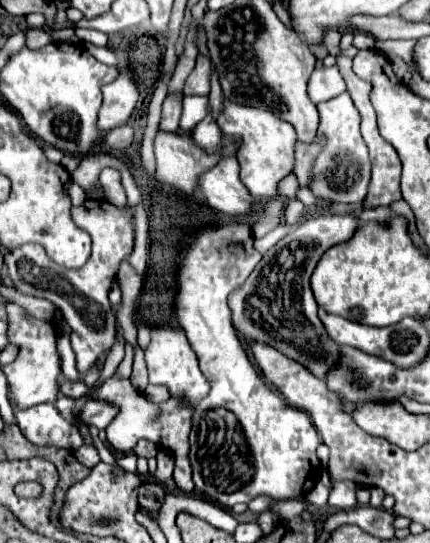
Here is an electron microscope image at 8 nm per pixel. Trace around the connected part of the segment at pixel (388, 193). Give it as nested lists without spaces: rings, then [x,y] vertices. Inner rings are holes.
[[[328,32],[326,34],[326,40],[324,40],[324,46],[328,50],[328,54],[332,56],[338,56],[338,68],[346,80],[346,86],[348,86],[348,94],[352,96],[360,116],[362,116],[362,138],[370,150],[370,160],[372,160],[372,178],[370,178],[370,184],[368,184],[368,194],[364,198],[364,204],[362,208],[378,208],[378,206],[390,206],[392,202],[396,200],[402,200],[402,192],[400,192],[400,172],[402,172],[402,162],[394,150],[394,146],[390,142],[386,142],[380,132],[378,132],[378,124],[376,124],[376,112],[368,100],[368,94],[370,94],[370,86],[368,82],[362,82],[354,72],[352,72],[352,58],[346,58],[346,56],[340,56],[340,50],[338,50],[338,42],[340,42],[340,34],[338,32]]]

